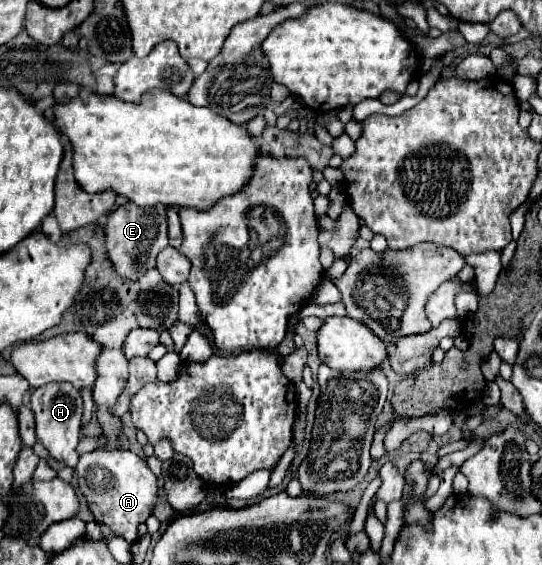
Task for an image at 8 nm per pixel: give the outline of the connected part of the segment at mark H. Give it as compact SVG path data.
M45 384L31 394L31 410L35 416L35 434L39 442L47 448L49 456L53 456L57 462L65 462L69 468L75 468L77 464L77 442L81 432L81 414L83 414L83 400L79 388L71 384Z

